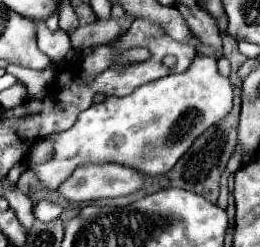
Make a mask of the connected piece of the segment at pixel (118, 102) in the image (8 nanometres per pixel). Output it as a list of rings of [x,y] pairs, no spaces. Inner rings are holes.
[[[208,55],[196,57],[190,69],[184,73],[174,73],[158,81],[150,81],[126,97],[106,97],[102,103],[92,103],[86,111],[78,115],[78,121],[68,131],[50,135],[54,139],[54,157],[42,165],[28,163],[28,167],[36,173],[38,185],[46,193],[56,191],[58,183],[62,183],[74,171],[74,167],[86,163],[122,163],[146,173],[148,177],[166,173],[176,165],[176,161],[186,153],[186,149],[194,143],[198,135],[202,135],[208,127],[228,115],[228,111],[232,109],[232,97],[232,83],[230,79],[218,75],[216,59]]]

